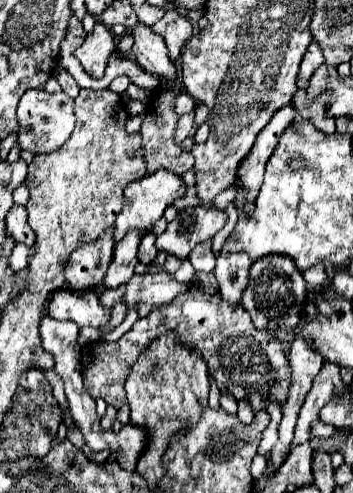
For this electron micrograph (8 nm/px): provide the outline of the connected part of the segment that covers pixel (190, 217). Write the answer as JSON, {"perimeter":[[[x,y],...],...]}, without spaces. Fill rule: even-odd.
{"perimeter":[[[214,206],[184,208],[156,238],[156,248],[178,258],[188,258],[188,254],[198,244],[210,240],[226,224],[226,220],[228,220],[226,212]]]}

